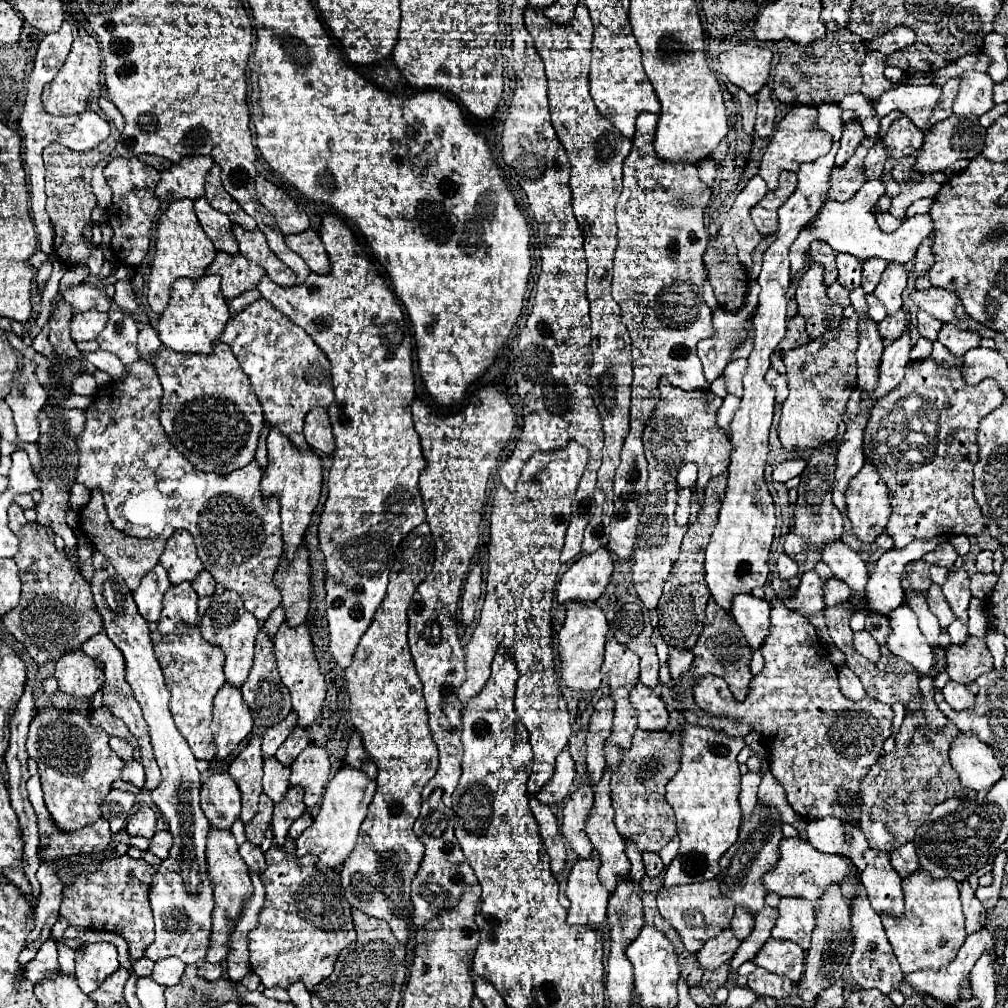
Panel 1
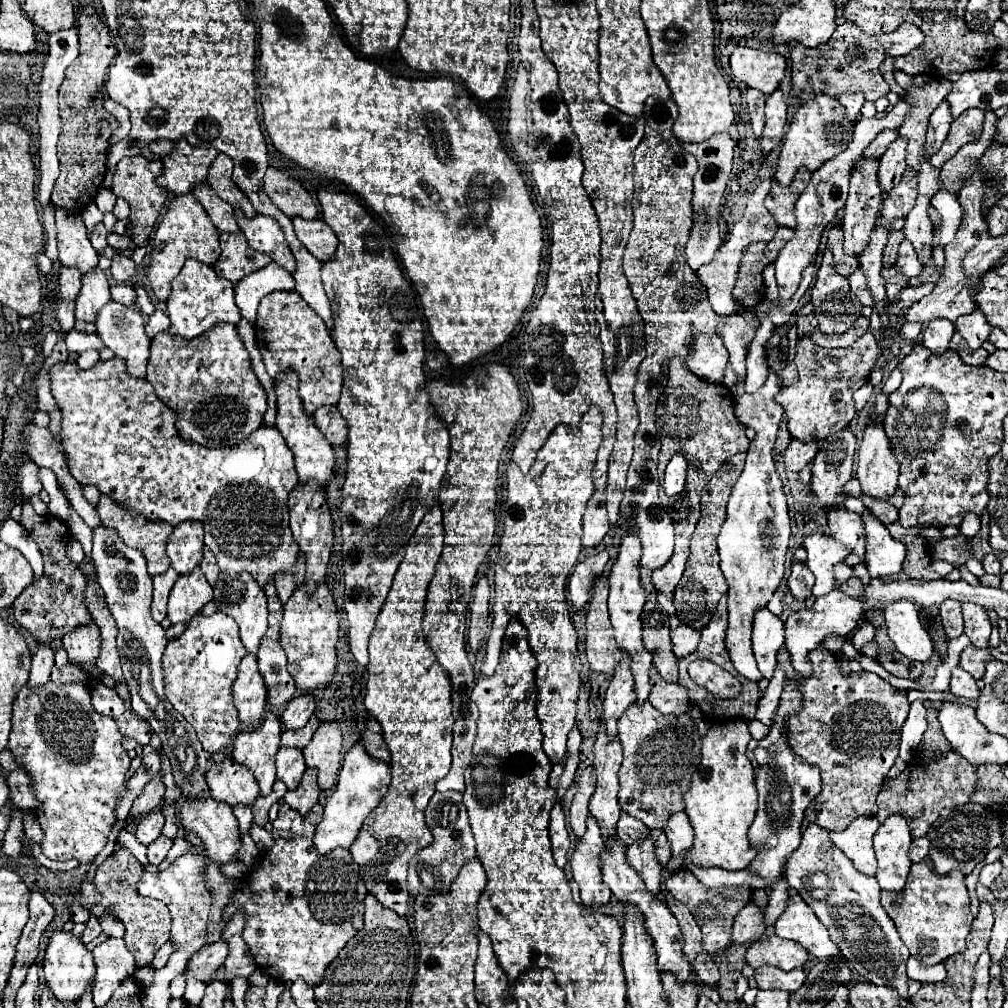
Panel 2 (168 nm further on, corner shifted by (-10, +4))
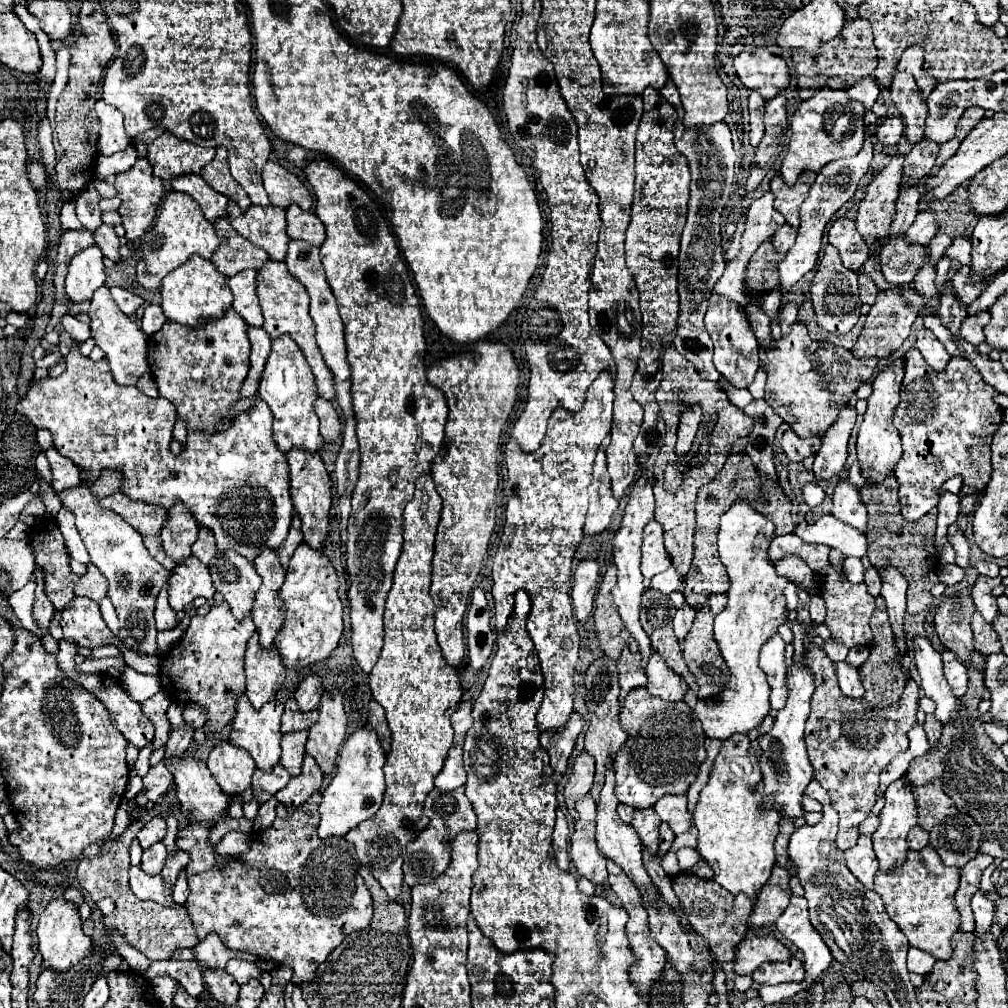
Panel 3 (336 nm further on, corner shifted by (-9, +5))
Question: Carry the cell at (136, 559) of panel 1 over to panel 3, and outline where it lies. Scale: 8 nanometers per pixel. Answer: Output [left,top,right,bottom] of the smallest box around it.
[100,491,176,571]

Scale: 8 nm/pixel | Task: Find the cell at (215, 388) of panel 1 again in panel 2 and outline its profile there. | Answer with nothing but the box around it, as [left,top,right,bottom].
[147,324,267,448]

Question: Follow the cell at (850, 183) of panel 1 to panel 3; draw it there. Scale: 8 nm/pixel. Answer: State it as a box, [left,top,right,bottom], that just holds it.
[876,117,904,145]

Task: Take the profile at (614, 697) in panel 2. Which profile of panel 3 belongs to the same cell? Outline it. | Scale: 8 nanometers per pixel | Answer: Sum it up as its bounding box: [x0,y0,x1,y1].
[618,649,646,707]

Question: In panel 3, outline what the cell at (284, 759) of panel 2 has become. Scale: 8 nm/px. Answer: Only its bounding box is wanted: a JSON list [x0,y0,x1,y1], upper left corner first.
[280,733,308,777]

